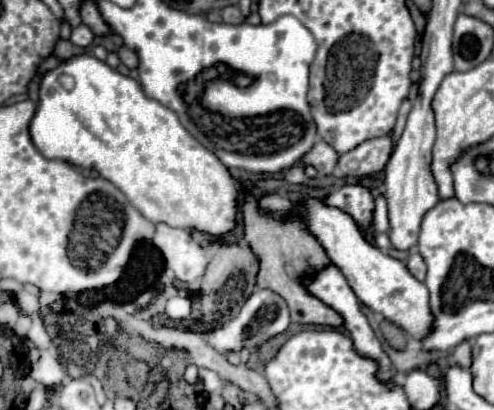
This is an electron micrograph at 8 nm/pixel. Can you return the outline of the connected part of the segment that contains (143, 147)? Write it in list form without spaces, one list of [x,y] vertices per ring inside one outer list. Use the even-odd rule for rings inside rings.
[[[77,55],[73,57],[71,61],[67,63],[59,63],[59,67],[55,71],[49,71],[43,81],[41,81],[41,89],[39,89],[39,105],[37,105],[37,111],[35,111],[35,117],[31,121],[31,139],[35,143],[35,147],[41,151],[41,155],[45,155],[47,159],[63,159],[71,165],[77,165],[77,167],[83,167],[83,169],[95,169],[101,177],[105,177],[107,181],[111,181],[115,187],[119,187],[129,203],[145,217],[149,219],[151,223],[167,223],[171,227],[183,227],[183,229],[197,229],[201,233],[209,233],[213,237],[221,237],[229,231],[233,231],[237,227],[237,213],[239,213],[239,207],[237,207],[237,187],[235,187],[235,179],[233,175],[229,173],[229,169],[219,161],[219,157],[211,151],[207,151],[207,147],[203,147],[179,121],[179,117],[175,115],[175,111],[163,107],[161,103],[157,103],[155,99],[147,99],[141,85],[131,79],[131,77],[125,77],[121,75],[119,71],[111,69],[107,63],[99,61],[97,57],[93,55]]]

